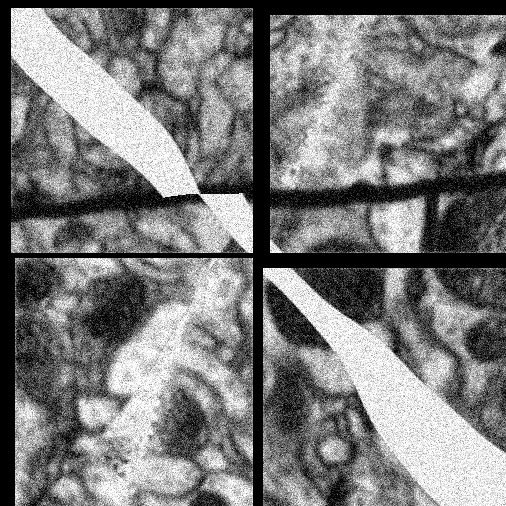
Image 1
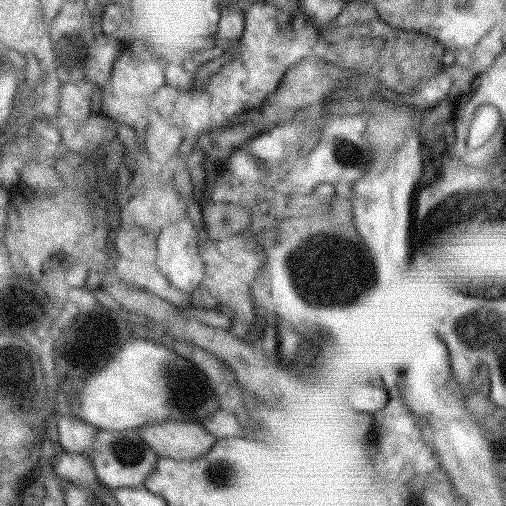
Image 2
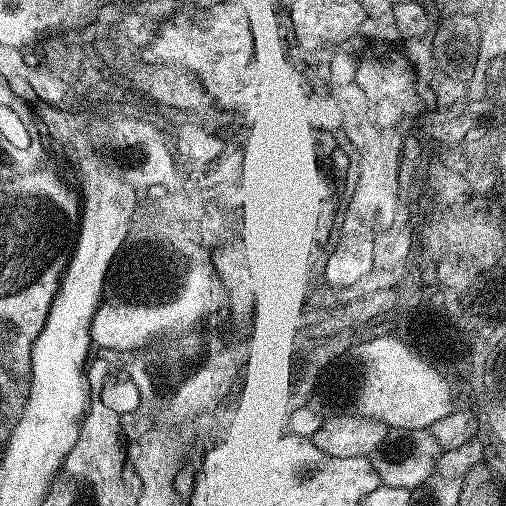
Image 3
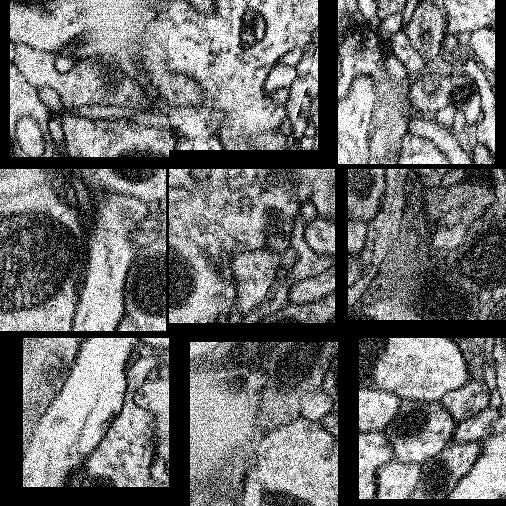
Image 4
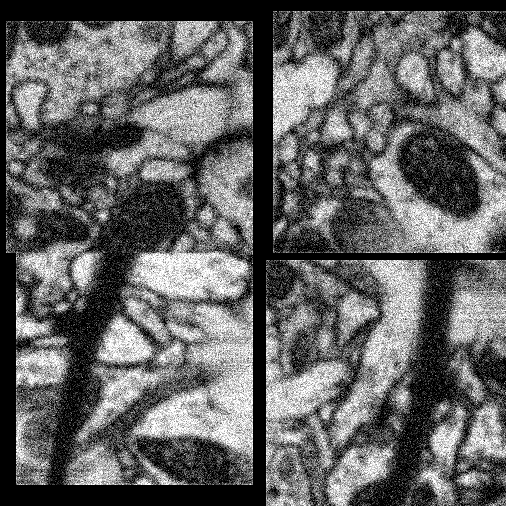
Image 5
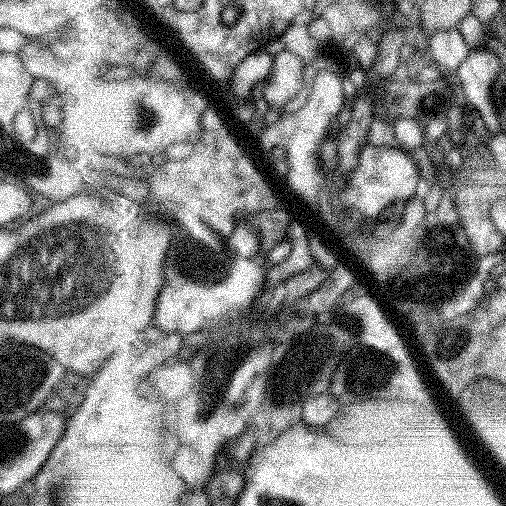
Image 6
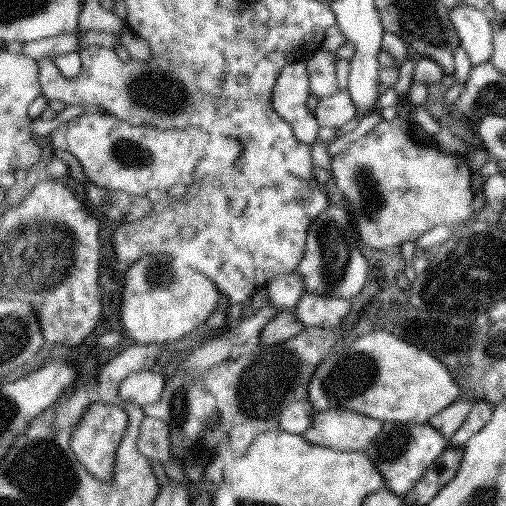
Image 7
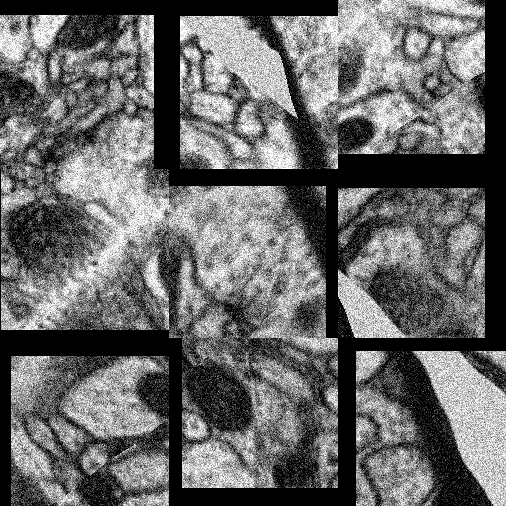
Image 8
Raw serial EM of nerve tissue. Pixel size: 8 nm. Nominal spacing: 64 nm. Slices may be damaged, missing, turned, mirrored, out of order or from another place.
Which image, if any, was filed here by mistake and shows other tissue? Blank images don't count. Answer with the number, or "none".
5

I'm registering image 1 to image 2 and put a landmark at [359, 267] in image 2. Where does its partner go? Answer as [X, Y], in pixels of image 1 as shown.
[361, 283]

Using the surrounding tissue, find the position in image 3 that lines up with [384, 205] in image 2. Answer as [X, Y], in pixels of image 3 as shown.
[106, 206]

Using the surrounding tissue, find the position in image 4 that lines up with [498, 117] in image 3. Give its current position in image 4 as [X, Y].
[470, 94]

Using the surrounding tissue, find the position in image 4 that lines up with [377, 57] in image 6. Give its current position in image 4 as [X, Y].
[411, 47]

